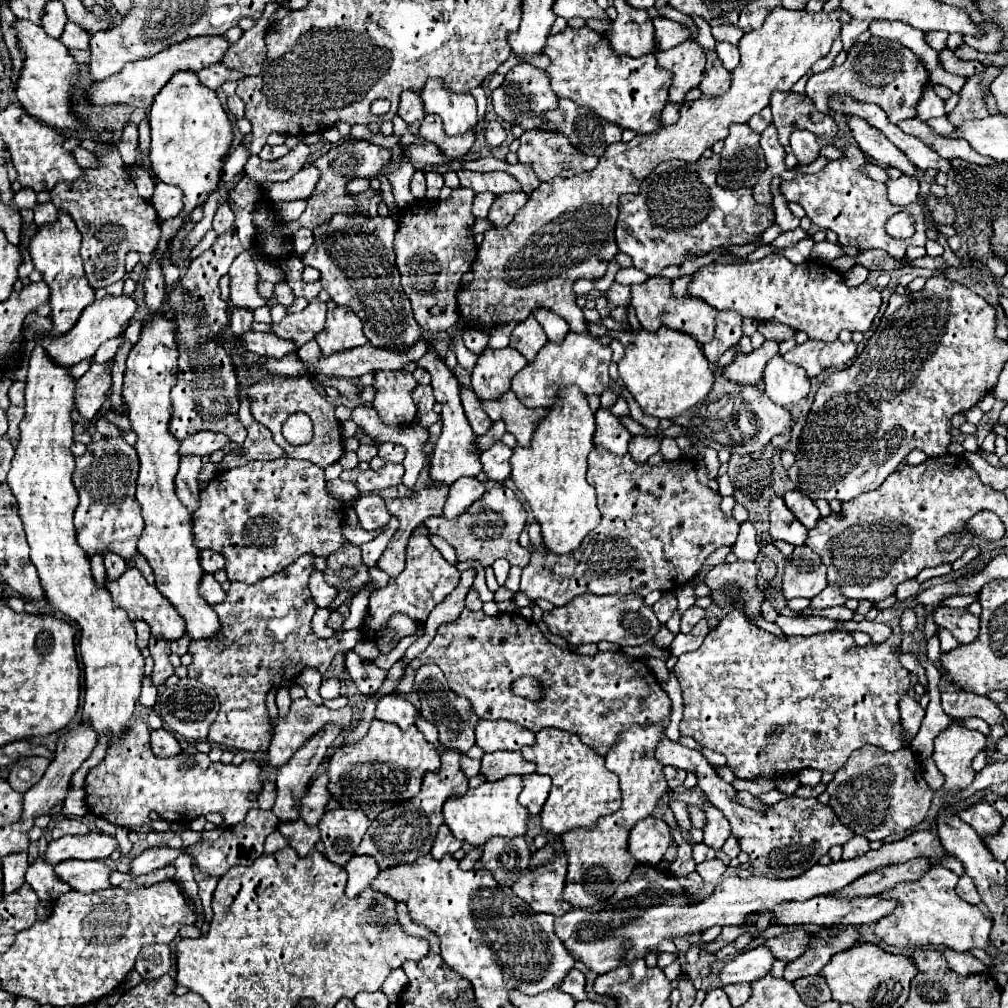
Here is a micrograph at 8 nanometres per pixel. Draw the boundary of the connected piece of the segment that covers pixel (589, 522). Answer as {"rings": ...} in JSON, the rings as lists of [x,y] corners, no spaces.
{"rings":[[[564,388],[560,394],[564,400],[550,406],[548,416],[540,420],[540,426],[536,426],[530,446],[524,448],[516,444],[510,458],[510,478],[540,522],[544,544],[558,556],[576,550],[584,536],[590,534],[600,522],[596,492],[586,482],[586,458],[592,450],[594,412],[590,410],[580,388]]]}

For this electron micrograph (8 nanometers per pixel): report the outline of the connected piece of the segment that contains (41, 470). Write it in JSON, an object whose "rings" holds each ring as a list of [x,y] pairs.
{"rings":[[[38,340],[30,356],[26,416],[20,422],[20,440],[8,472],[8,486],[18,502],[18,516],[30,544],[30,560],[38,568],[46,600],[70,620],[76,620],[82,630],[80,654],[88,692],[82,718],[98,734],[108,730],[112,736],[120,736],[128,728],[128,720],[140,696],[144,656],[136,646],[132,620],[112,602],[110,592],[94,582],[90,558],[76,542],[72,514],[78,504],[78,492],[72,484],[74,456],[70,452],[74,442],[74,422],[70,418],[70,410],[74,406],[76,380],[70,378],[68,372],[68,368],[54,364],[46,356],[42,342]]]}

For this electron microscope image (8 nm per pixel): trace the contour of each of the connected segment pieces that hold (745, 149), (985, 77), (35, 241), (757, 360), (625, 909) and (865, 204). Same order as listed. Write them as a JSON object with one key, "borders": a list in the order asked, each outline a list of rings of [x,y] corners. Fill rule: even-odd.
{"borders":[[[[732,124],[720,156],[722,168],[718,172],[718,184],[730,190],[754,186],[766,168],[758,134],[748,124]]],[[[986,68],[980,76],[972,76],[972,78],[966,80],[964,92],[960,92],[958,106],[950,114],[946,114],[946,118],[950,120],[952,126],[962,124],[964,120],[990,116],[986,106],[984,106],[984,92],[988,90],[988,86],[992,84],[992,80],[998,74],[1000,74],[998,68]]],[[[58,212],[56,222],[38,226],[36,234],[30,240],[30,256],[32,256],[34,268],[42,272],[44,282],[52,290],[52,294],[50,294],[50,306],[52,306],[50,318],[54,322],[52,336],[72,330],[76,320],[80,318],[80,312],[94,300],[94,288],[88,284],[88,280],[84,276],[80,244],[82,244],[82,236],[80,236],[74,220],[64,212]]],[[[766,340],[758,350],[752,350],[750,354],[736,356],[726,368],[724,376],[728,380],[734,380],[738,384],[752,384],[756,386],[762,380],[764,368],[772,356],[778,354],[778,340]]],[[[914,832],[898,842],[884,844],[878,850],[868,850],[866,854],[854,858],[854,860],[840,860],[828,866],[812,866],[808,872],[788,878],[788,880],[778,880],[778,878],[768,878],[768,876],[752,876],[752,878],[738,878],[730,876],[724,878],[714,894],[706,898],[704,902],[692,902],[690,896],[686,896],[678,880],[670,872],[662,872],[656,866],[646,866],[638,864],[630,878],[620,884],[614,892],[614,896],[606,902],[602,910],[594,912],[592,908],[574,908],[562,918],[554,920],[556,926],[556,936],[562,940],[562,944],[568,948],[568,952],[580,960],[586,968],[590,968],[596,974],[606,974],[618,964],[630,964],[634,958],[644,958],[648,952],[656,952],[656,944],[670,938],[682,938],[686,934],[700,934],[706,928],[712,928],[714,924],[718,926],[742,926],[744,920],[750,914],[758,914],[764,910],[770,910],[772,906],[780,902],[804,902],[810,900],[812,896],[822,896],[830,894],[834,890],[840,890],[860,876],[874,872],[884,866],[892,864],[904,864],[914,858],[926,858],[930,864],[940,864],[940,860],[946,856],[946,850],[942,848],[940,840],[932,832]],[[622,942],[634,942],[634,946],[626,952],[622,952]]],[[[842,146],[842,158],[832,160],[826,164],[826,168],[818,174],[802,174],[796,176],[790,182],[782,182],[780,190],[786,196],[788,202],[796,202],[806,210],[806,216],[818,224],[820,228],[830,228],[838,234],[838,242],[842,246],[854,246],[858,250],[872,250],[872,248],[882,248],[886,250],[890,256],[894,258],[904,258],[906,248],[908,246],[924,246],[926,244],[926,236],[924,232],[930,228],[930,224],[926,222],[926,216],[930,214],[934,218],[934,228],[938,226],[954,226],[956,220],[956,212],[954,206],[948,202],[948,198],[934,198],[932,194],[928,194],[926,204],[922,204],[920,200],[908,204],[904,210],[910,212],[914,216],[916,222],[916,234],[908,240],[896,240],[892,236],[886,234],[884,224],[890,216],[894,216],[896,212],[900,212],[900,206],[890,204],[890,200],[886,198],[886,184],[880,184],[876,180],[872,180],[866,172],[862,172],[862,168],[870,162],[864,152],[858,146]]]]}

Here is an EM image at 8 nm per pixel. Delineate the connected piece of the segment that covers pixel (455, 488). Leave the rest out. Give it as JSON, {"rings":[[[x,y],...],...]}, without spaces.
{"rings":[[[462,476],[454,484],[450,484],[450,494],[444,506],[446,518],[460,516],[474,500],[478,500],[486,492],[486,486],[478,478]]]}

